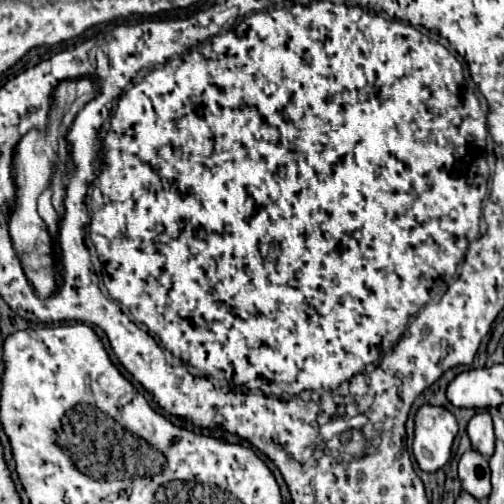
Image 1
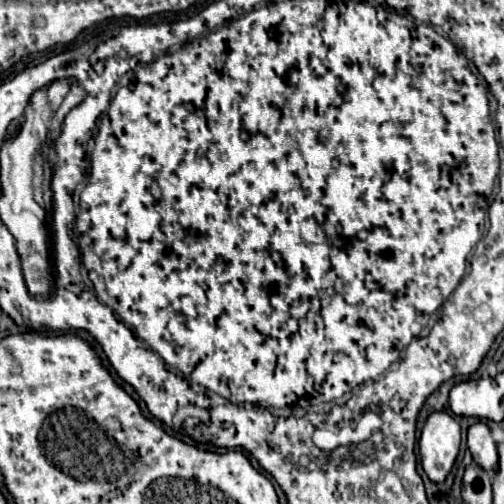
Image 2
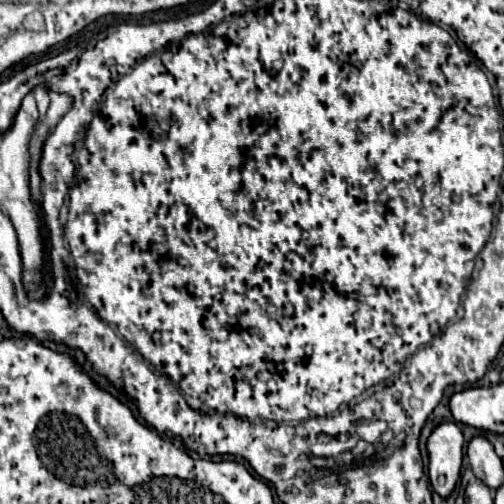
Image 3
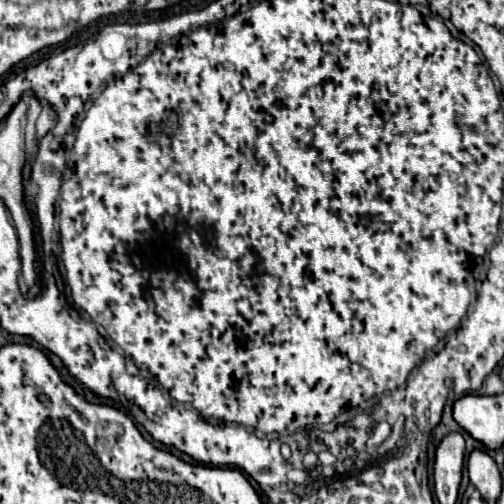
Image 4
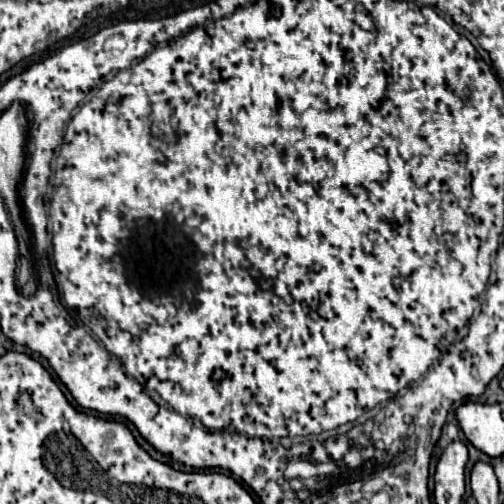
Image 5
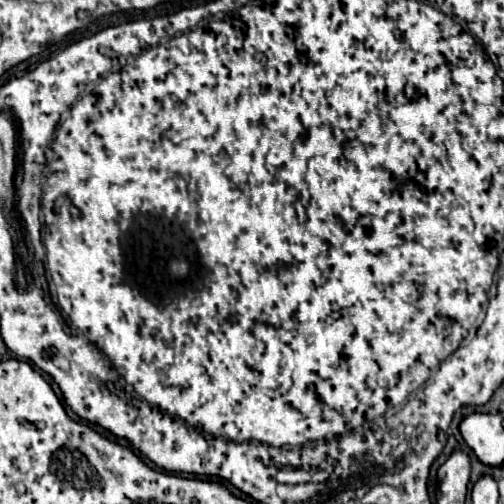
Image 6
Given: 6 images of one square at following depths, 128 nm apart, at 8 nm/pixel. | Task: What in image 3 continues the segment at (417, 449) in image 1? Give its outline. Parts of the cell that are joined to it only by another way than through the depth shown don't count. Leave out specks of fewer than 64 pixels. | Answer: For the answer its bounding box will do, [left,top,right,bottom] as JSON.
[428,422,464,498]

